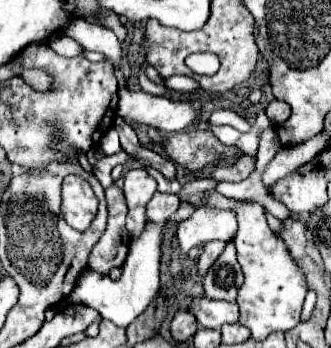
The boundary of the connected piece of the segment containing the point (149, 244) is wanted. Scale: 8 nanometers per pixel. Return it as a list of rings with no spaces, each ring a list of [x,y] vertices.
[[[155,192],[155,196],[147,204],[145,214],[145,230],[129,244],[129,254],[123,264],[123,274],[119,280],[111,280],[105,274],[97,274],[91,268],[85,268],[79,274],[79,280],[75,282],[73,292],[69,294],[69,300],[73,304],[83,304],[101,314],[101,318],[111,320],[117,326],[127,328],[139,314],[145,312],[145,308],[153,302],[157,292],[161,290],[159,282],[159,266],[161,266],[161,242],[163,242],[163,230],[167,226],[167,220],[171,214],[175,214],[179,208],[179,198],[175,194],[163,194]]]

